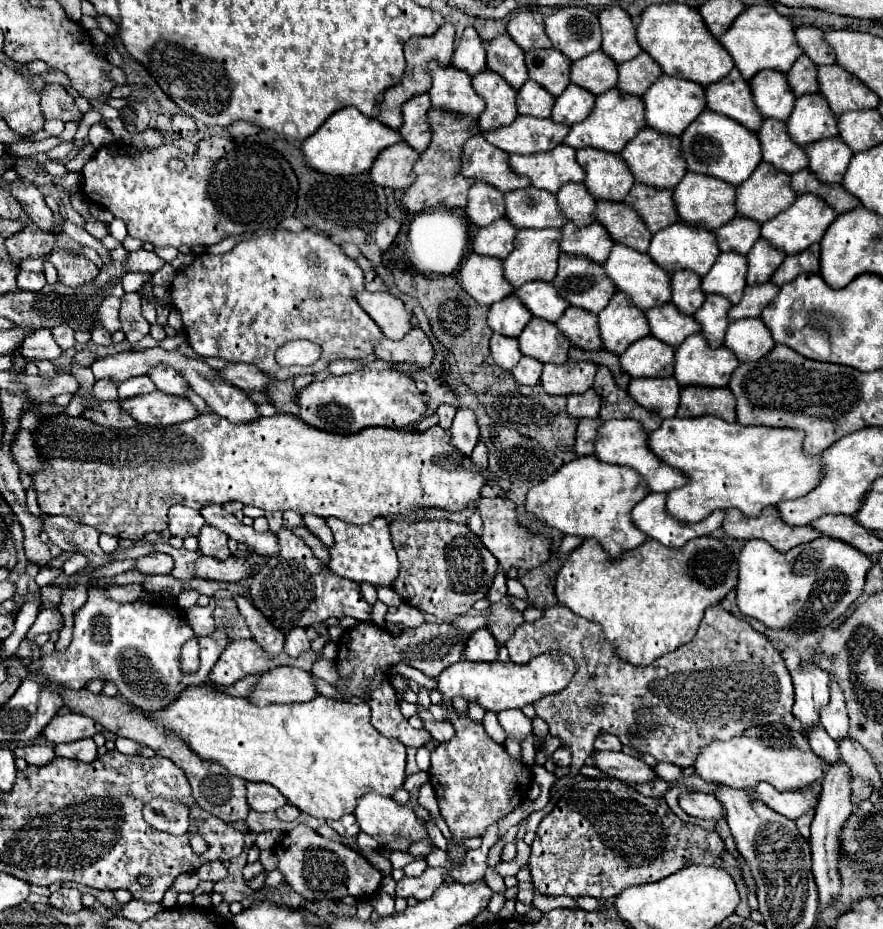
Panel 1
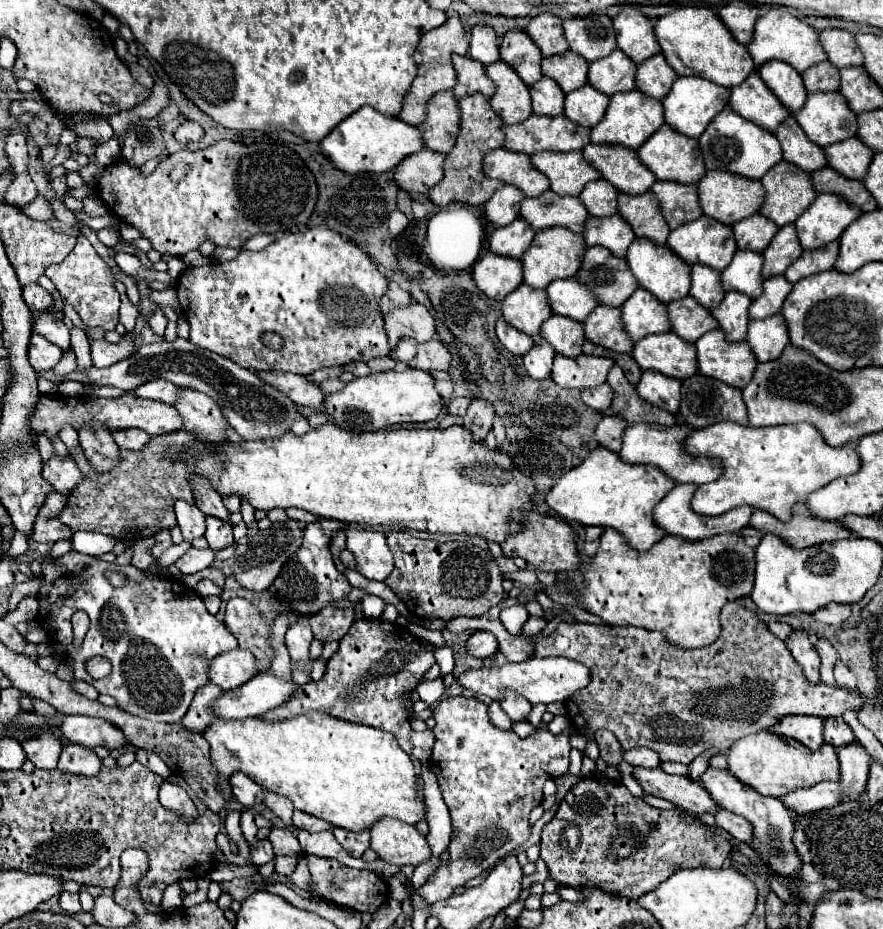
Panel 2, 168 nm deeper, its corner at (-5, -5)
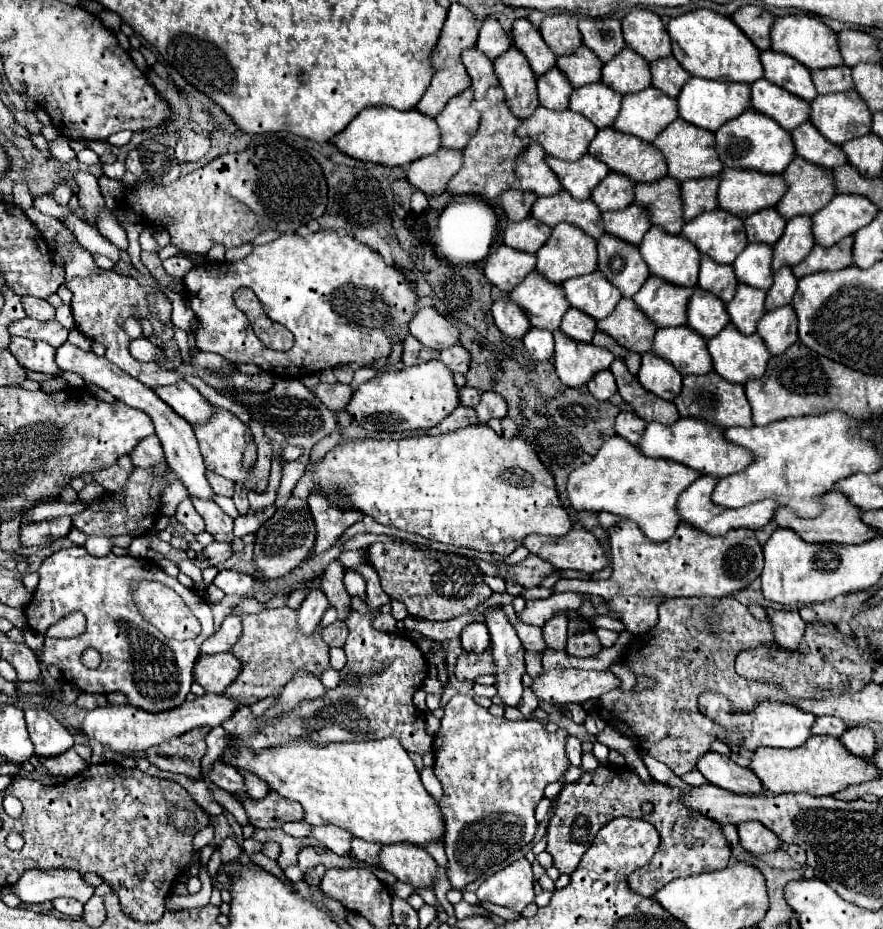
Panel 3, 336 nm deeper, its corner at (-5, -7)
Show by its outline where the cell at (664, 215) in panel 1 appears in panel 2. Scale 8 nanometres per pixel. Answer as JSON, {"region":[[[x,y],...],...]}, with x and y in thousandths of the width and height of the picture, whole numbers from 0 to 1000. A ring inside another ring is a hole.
{"region":[[[742,196],[737,207],[744,211],[749,228],[760,248],[789,237],[796,226],[792,222],[789,198],[769,198],[769,196]]]}

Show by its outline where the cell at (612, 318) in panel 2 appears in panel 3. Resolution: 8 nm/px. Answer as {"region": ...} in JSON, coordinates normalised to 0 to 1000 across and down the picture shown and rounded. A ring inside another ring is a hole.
{"region":[[[703,323],[687,342],[676,347],[676,355],[694,362],[701,372],[721,381],[735,379],[744,357],[744,353],[730,349],[730,340],[721,336],[721,329],[715,323]]]}

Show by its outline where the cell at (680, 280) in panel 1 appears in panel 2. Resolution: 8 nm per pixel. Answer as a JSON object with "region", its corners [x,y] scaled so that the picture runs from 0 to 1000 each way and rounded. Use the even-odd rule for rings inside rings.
{"region":[[[785,286],[783,293],[783,319],[798,332],[807,334],[817,327],[821,312],[817,312],[817,293],[803,291],[803,286]]]}

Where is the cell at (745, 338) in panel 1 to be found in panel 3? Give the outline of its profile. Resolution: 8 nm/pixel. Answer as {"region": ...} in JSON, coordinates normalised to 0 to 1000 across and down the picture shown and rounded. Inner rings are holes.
{"region":[[[887,329],[869,336],[857,349],[857,360],[866,368],[873,383],[887,381],[896,370],[903,368],[903,340],[898,332]]]}

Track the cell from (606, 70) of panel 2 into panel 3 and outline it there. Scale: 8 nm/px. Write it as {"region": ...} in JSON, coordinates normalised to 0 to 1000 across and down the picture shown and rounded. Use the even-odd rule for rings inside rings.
{"region":[[[706,52],[694,65],[683,69],[681,88],[701,101],[724,99],[737,90],[735,67],[721,60],[715,52]]]}

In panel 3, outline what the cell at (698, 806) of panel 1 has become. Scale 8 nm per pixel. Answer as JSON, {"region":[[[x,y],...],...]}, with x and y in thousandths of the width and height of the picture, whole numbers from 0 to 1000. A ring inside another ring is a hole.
{"region":[[[839,885],[835,887],[835,896],[839,911],[853,919],[875,917],[884,909],[884,904],[875,900],[875,896],[866,891],[862,885]]]}

